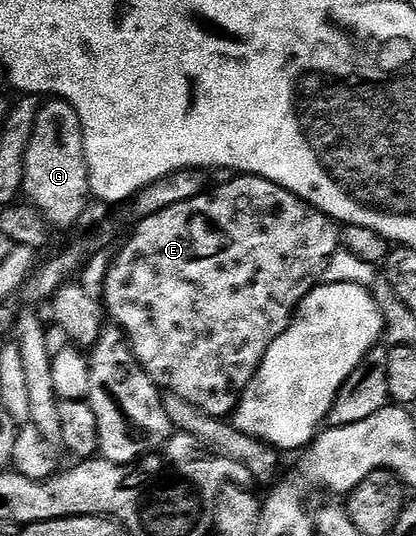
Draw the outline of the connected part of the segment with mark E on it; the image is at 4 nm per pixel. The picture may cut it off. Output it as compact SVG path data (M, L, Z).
M239 174L231 179L234 179L231 183L216 188L214 192L211 190L209 193L197 195L194 199L172 205L168 209L160 209L160 213L152 213L152 217L137 224L133 228L134 236L119 249L118 256L115 257L114 264L106 275L106 284L102 287L103 296L101 295L105 314L109 318L110 315L114 318L111 319L113 326L122 328L136 361L148 373L151 381L163 392L180 397L204 414L221 420L233 416L237 411L238 401L258 371L258 366L262 364L264 353L268 353L272 341L276 341L276 337L284 333L284 329L294 318L294 312L302 303L302 298L325 280L327 271L332 267L330 258L340 251L339 228L329 215L318 211L311 203L304 202L288 189L272 181L261 179L259 175Z

